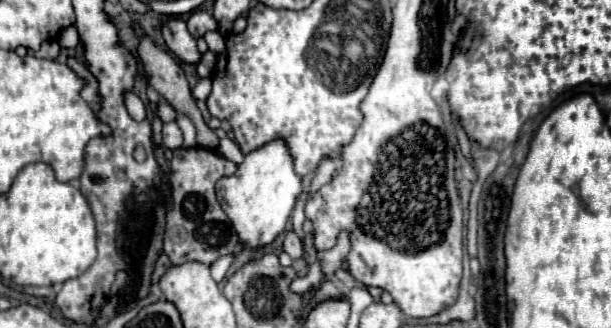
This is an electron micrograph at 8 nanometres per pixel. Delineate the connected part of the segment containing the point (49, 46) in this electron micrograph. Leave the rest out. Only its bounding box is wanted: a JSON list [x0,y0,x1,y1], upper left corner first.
[29,41,59,59]

